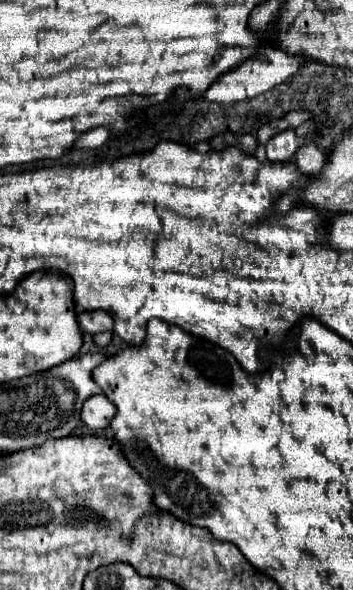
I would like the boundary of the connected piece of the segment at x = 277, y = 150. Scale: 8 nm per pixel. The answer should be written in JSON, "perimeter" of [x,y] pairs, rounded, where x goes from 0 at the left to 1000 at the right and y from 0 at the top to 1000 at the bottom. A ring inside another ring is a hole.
{"perimeter":[[[807,219],[756,239],[751,246],[756,269],[773,276],[807,276],[836,263],[836,256],[853,246],[858,246],[858,236],[830,219]]]}

